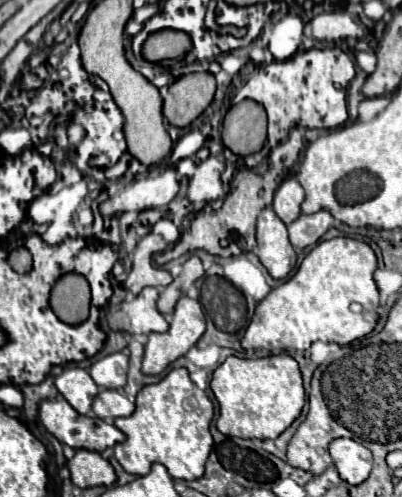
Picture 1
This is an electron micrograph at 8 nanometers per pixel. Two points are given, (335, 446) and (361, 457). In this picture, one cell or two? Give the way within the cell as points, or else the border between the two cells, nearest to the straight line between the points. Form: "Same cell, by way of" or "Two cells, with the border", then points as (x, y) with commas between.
Same cell, by way of (350, 454), (362, 450)

